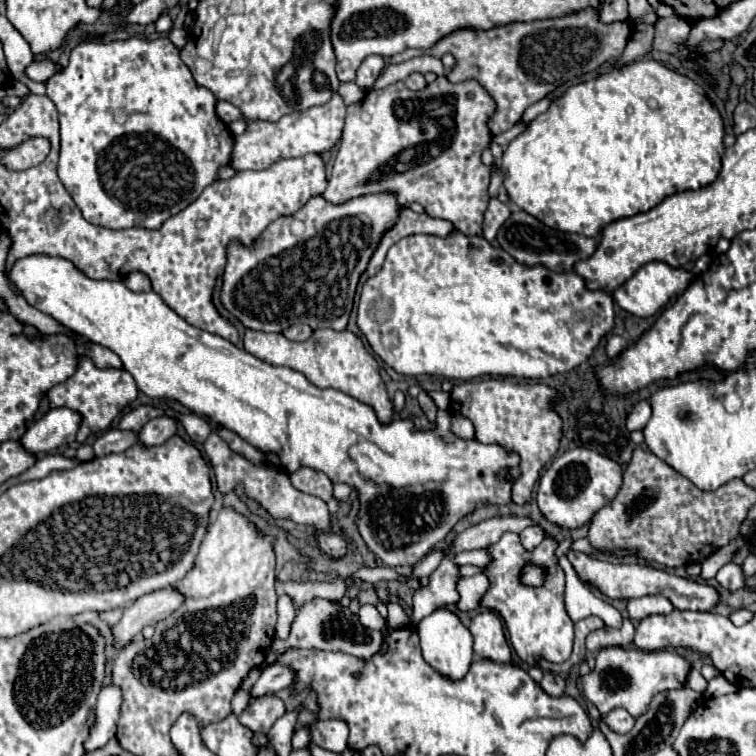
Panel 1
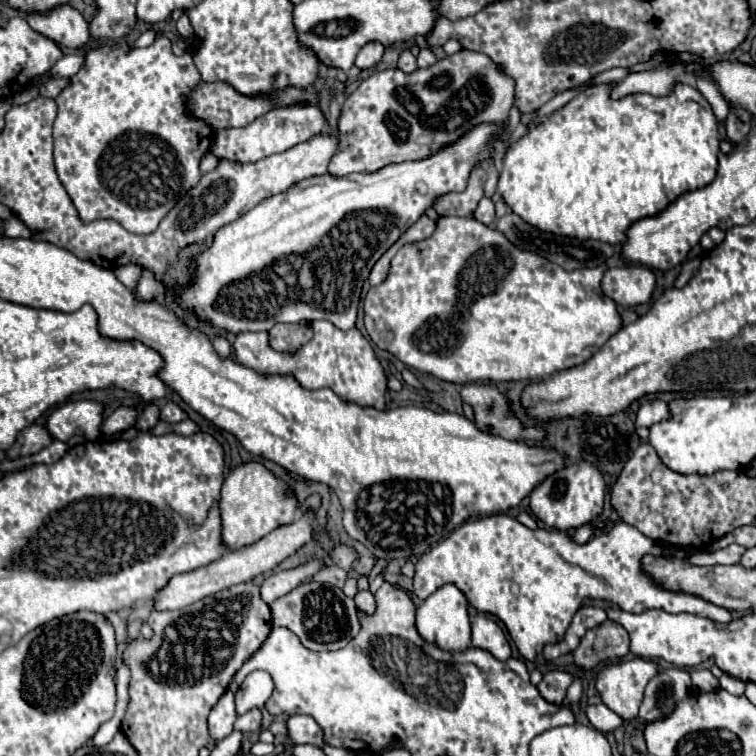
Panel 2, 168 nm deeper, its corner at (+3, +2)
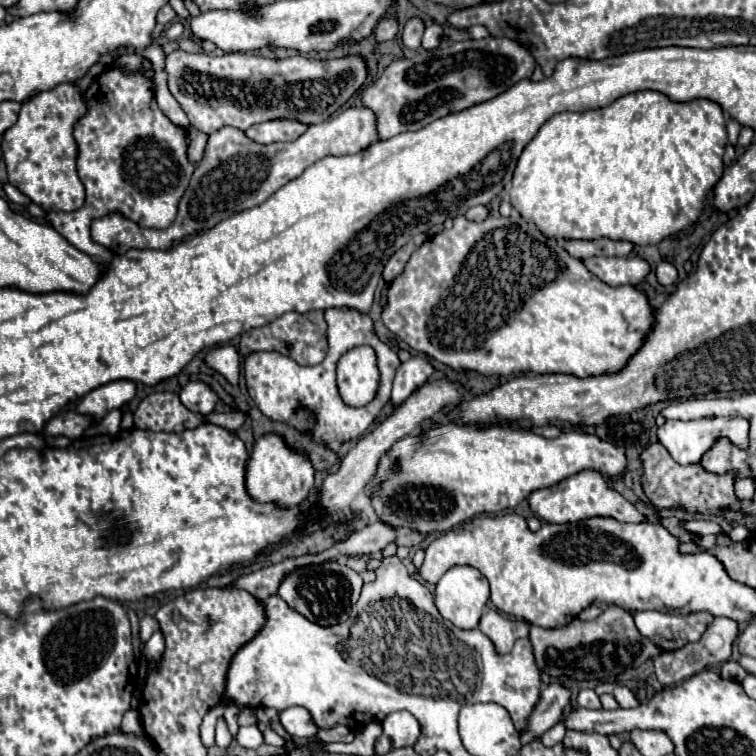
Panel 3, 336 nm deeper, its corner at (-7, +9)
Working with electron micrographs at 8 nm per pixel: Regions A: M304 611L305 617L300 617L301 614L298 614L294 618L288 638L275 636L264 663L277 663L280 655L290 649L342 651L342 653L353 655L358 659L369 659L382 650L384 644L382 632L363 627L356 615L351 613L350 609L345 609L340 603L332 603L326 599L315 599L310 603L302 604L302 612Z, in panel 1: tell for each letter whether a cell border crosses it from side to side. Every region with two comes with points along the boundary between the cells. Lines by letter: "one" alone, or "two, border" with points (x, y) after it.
A: one

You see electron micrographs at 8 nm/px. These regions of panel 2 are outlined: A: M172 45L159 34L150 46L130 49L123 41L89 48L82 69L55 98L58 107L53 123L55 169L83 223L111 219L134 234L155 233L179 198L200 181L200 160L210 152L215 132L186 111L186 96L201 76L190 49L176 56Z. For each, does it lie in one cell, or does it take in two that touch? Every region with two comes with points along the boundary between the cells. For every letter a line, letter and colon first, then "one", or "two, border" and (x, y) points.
A: one

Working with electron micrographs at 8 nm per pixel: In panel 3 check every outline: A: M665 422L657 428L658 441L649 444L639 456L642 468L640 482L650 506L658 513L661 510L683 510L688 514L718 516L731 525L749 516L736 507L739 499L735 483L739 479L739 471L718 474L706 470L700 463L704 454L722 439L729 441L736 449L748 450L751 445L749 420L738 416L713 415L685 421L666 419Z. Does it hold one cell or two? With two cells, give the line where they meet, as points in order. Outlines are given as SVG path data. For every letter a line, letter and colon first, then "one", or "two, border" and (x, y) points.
A: two, border (659, 440), (668, 453), (679, 463), (699, 463)

